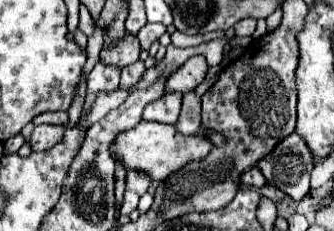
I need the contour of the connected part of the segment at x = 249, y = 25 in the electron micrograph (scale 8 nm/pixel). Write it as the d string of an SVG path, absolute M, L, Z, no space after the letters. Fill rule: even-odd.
M242 19L234 25L236 29L236 35L238 37L246 37L246 35L252 35L256 31L256 19Z

